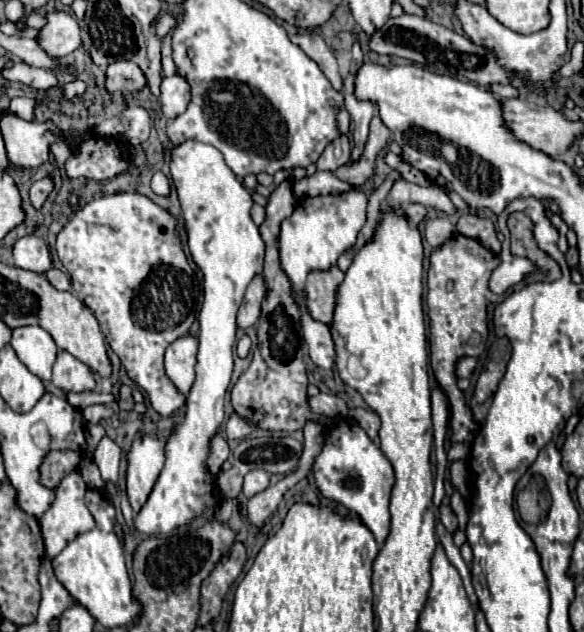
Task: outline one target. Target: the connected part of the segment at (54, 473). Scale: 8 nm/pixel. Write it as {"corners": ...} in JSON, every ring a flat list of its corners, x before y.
{"corners":[[53,450,47,454,45,462,41,464,41,484,49,488,57,488,59,482,77,470,81,456,71,450]]}

